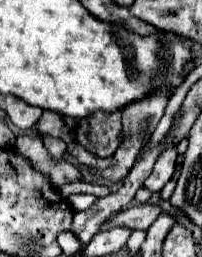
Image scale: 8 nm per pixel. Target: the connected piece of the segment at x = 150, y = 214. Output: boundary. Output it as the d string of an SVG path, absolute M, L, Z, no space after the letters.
M143 203L143 205L135 205L129 207L121 213L117 213L111 221L103 223L103 231L109 227L129 227L129 229L149 229L151 223L159 217L161 207L159 205L151 205L151 203Z

